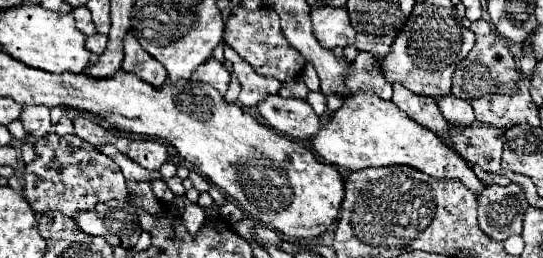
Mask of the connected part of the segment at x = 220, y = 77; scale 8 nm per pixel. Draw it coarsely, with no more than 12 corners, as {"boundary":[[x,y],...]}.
{"boundary":[[209,58],[195,70],[199,82],[211,84],[221,94],[227,92],[227,68]]}

